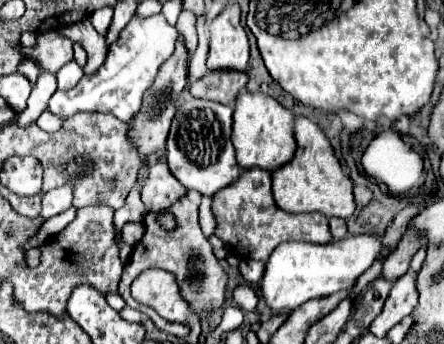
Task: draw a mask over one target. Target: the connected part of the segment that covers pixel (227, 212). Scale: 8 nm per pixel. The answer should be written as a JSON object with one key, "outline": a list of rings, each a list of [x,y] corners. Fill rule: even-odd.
{"outline":[[[262,168],[244,170],[240,178],[226,186],[218,196],[214,194],[212,210],[216,214],[216,236],[224,240],[236,254],[242,258],[252,258],[266,262],[272,254],[272,250],[286,240],[304,240],[312,244],[328,244],[332,240],[328,218],[320,212],[308,212],[304,214],[290,214],[276,206],[272,196],[272,178],[270,172]]]}

